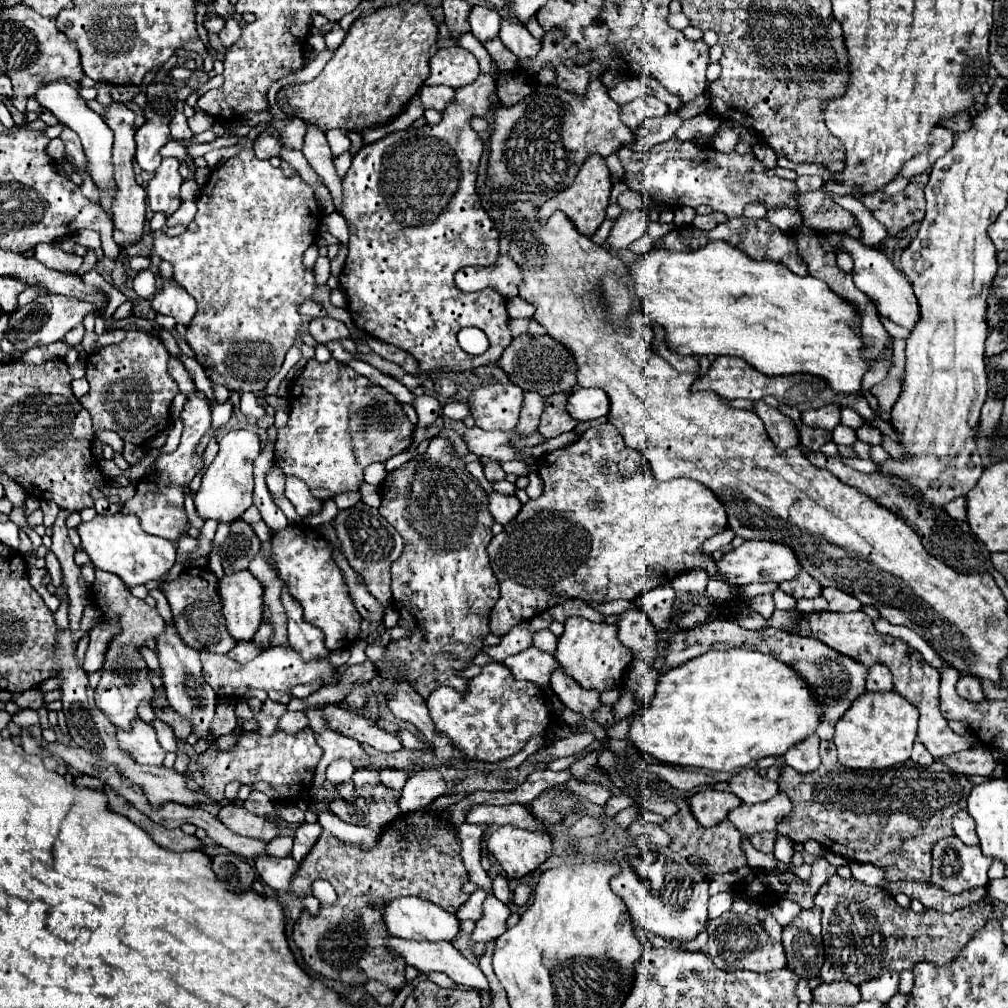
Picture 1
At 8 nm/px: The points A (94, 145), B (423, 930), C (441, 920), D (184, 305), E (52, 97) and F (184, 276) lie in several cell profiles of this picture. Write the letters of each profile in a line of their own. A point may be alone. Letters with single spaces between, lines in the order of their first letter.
A E
B C
D
F

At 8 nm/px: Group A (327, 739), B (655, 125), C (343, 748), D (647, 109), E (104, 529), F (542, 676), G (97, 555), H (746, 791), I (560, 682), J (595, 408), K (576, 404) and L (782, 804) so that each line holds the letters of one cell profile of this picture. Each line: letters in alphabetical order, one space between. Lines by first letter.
A C
B
D
E G
F
H
I
J K
L

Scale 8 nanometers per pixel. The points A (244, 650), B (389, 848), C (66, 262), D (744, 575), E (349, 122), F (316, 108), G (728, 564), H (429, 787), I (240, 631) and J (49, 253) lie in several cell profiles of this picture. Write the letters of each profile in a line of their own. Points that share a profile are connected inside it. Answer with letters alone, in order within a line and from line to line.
A
B
C J
D G
E F
H
I

